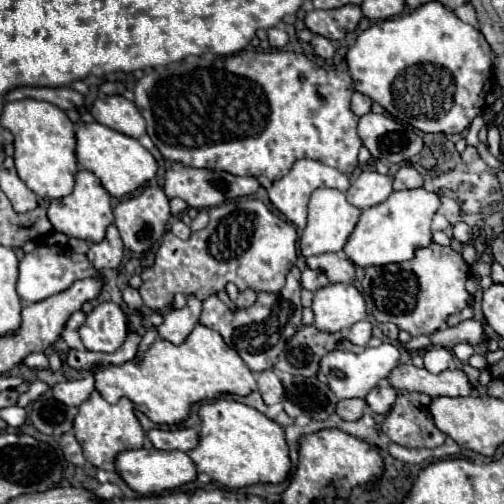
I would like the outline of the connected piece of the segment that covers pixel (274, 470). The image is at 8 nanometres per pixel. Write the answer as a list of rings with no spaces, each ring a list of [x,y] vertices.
[[[219,398],[215,404],[203,404],[199,408],[199,416],[201,416],[201,442],[197,448],[189,452],[199,472],[209,474],[213,480],[221,482],[227,488],[245,488],[251,484],[279,484],[287,478],[291,470],[291,460],[289,446],[285,442],[285,430],[281,424],[277,424],[275,420],[267,418],[265,414],[251,406],[227,398]]]

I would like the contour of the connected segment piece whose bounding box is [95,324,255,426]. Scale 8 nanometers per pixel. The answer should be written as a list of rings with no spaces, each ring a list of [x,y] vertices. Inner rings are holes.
[[[197,324],[181,346],[165,340],[155,340],[145,352],[143,362],[131,360],[123,366],[103,366],[95,370],[95,388],[101,396],[115,404],[119,398],[129,398],[155,424],[181,424],[189,416],[191,406],[201,400],[211,400],[221,394],[247,396],[255,390],[255,376],[245,366],[235,350],[231,350],[219,332]]]

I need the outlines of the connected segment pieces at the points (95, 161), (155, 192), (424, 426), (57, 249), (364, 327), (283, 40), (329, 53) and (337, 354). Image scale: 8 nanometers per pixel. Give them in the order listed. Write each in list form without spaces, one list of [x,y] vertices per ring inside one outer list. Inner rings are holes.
[[[99,122],[77,126],[77,164],[79,168],[93,172],[101,180],[103,188],[115,198],[133,194],[157,174],[155,158],[139,144],[139,140],[115,132]]]
[[[147,186],[141,194],[121,200],[117,204],[117,208],[113,210],[113,214],[115,214],[115,226],[123,238],[125,248],[129,248],[133,252],[147,252],[165,234],[165,228],[167,228],[167,222],[171,216],[169,214],[169,198],[165,196],[165,192],[159,186]]]
[[[417,394],[397,396],[393,410],[383,422],[383,432],[391,442],[405,448],[435,448],[445,442],[445,434],[433,424],[429,410],[419,404]]]
[[[39,246],[33,252],[25,254],[19,262],[17,294],[25,302],[41,302],[53,294],[67,290],[73,282],[83,278],[95,278],[97,270],[91,266],[85,254],[75,254],[69,246]]]
[[[361,320],[357,324],[353,324],[347,332],[345,338],[357,346],[367,346],[367,342],[371,340],[371,324],[367,320]]]
[[[271,28],[271,30],[267,30],[267,34],[269,34],[269,44],[271,44],[271,48],[283,48],[283,46],[289,42],[287,32],[283,32],[283,30],[279,30],[279,28]]]
[[[313,36],[311,46],[313,46],[315,54],[321,56],[321,58],[327,58],[327,60],[329,60],[329,58],[333,58],[333,54],[335,54],[333,44],[331,44],[327,38],[323,38],[323,36]]]
[[[381,344],[377,348],[365,348],[361,354],[333,350],[321,358],[321,372],[327,378],[329,388],[335,392],[339,400],[343,398],[365,398],[369,390],[373,390],[381,378],[387,378],[389,372],[399,364],[399,350],[393,344]]]

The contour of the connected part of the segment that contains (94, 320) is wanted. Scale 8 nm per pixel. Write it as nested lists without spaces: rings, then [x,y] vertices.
[[[103,302],[93,308],[85,324],[79,328],[79,336],[91,352],[115,352],[121,348],[127,336],[127,324],[123,310],[113,302]]]

